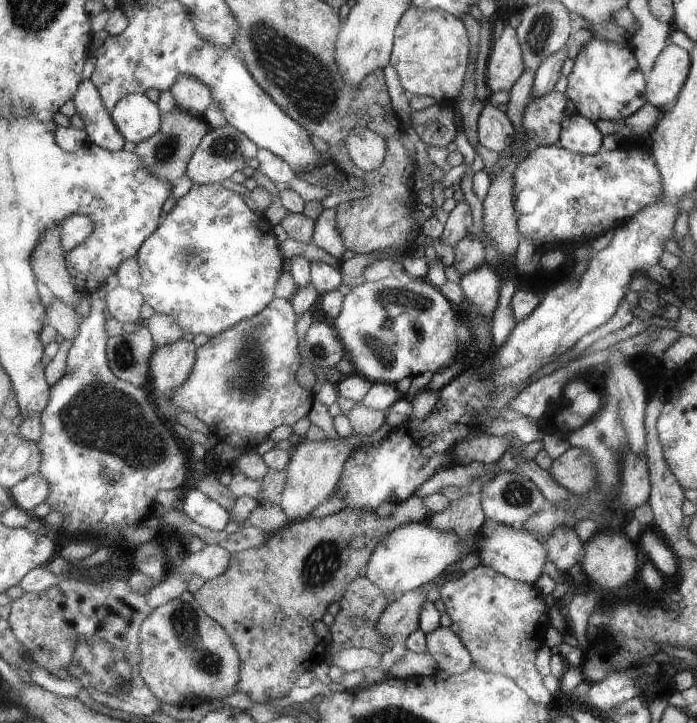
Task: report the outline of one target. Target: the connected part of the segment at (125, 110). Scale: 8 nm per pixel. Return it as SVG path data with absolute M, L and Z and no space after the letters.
M144 93L125 96L111 113L121 134L136 145L159 132L164 115L160 105Z

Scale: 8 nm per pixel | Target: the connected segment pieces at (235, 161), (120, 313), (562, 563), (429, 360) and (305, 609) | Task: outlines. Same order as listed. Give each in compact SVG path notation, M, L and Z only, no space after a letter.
M233 125L211 129L199 144L197 152L189 158L185 168L185 175L191 182L198 184L220 183L229 180L235 172L247 168L249 160L256 158L260 147L255 144L244 132L237 130Z
M119 284L117 288L106 294L108 312L123 324L138 325L144 321L141 319L141 306L145 304L144 296L140 291L128 289Z
M561 527L553 531L546 540L548 556L558 570L568 576L569 570L580 564L584 552L584 542L574 527Z
M409 273L401 278L387 277L380 281L367 281L352 288L346 295L342 313L335 319L334 327L350 355L355 372L375 383L397 384L410 376L425 372L439 372L453 364L457 358L457 310L441 290L426 278L412 277Z
M419 495L413 496L404 503L396 505L389 518L379 518L372 510L367 511L359 507L347 507L327 517L293 523L288 527L278 530L276 533L272 533L265 544L244 550L240 553L235 553L229 565L228 572L221 575L219 578L209 579L203 588L194 592L194 596L204 608L204 611L208 613L210 617L213 617L213 620L216 620L221 625L221 628L225 629L229 638L232 639L233 644L236 645L236 649L240 652L241 674L243 674L243 676L241 676L236 690L247 694L255 704L266 703L269 702L269 700L275 700L275 698L285 698L285 696L293 690L293 687L296 686L299 677L304 672L311 671L313 666L326 660L327 648L324 640L317 636L317 626L315 626L315 624L317 624L317 622L322 623L321 620L323 620L323 616L329 612L331 603L339 603L348 592L348 588L351 587L357 579L367 577L368 564L372 560L372 554L376 550L377 543L383 540L383 538L388 537L394 530L404 527L405 525L410 525L411 523L427 523L431 514L431 509L425 504L424 497L420 497Z

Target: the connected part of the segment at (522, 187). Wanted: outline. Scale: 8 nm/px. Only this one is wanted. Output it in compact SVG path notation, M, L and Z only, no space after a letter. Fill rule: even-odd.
M637 143L620 144L614 151L606 151L604 148L594 155L587 155L581 153L574 153L568 148L555 145L541 145L533 146L531 152L513 169L515 192L516 192L516 209L519 217L520 233L525 238L529 238L536 248L535 252L542 253L543 250L571 250L571 248L578 248L585 246L589 241L592 241L600 234L607 232L607 230L616 230L620 224L627 222L633 215L642 211L645 207L653 206L662 198L664 194L664 178L662 177L660 166L656 163L656 157L653 150L647 146L639 145Z

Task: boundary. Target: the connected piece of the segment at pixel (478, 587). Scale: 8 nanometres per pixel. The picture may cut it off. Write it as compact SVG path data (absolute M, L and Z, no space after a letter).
M479 566L445 582L440 590L445 614L451 616L455 634L469 649L474 664L499 673L520 685L534 701L549 704L553 695L543 684L537 653L545 644L549 606L536 585L503 576L490 566Z

